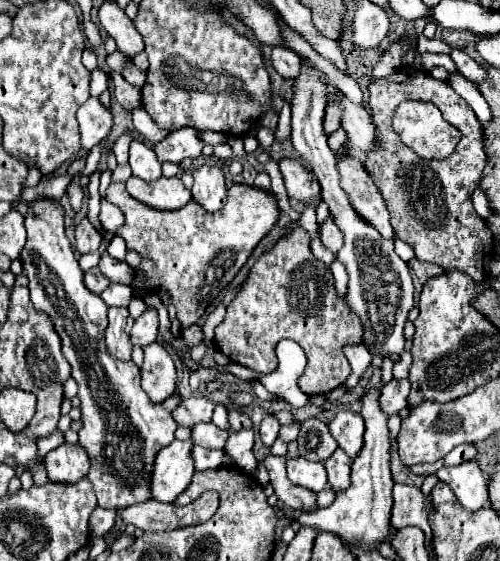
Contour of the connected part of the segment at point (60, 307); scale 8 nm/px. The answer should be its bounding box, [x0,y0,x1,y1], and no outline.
[20,200,184,512]

